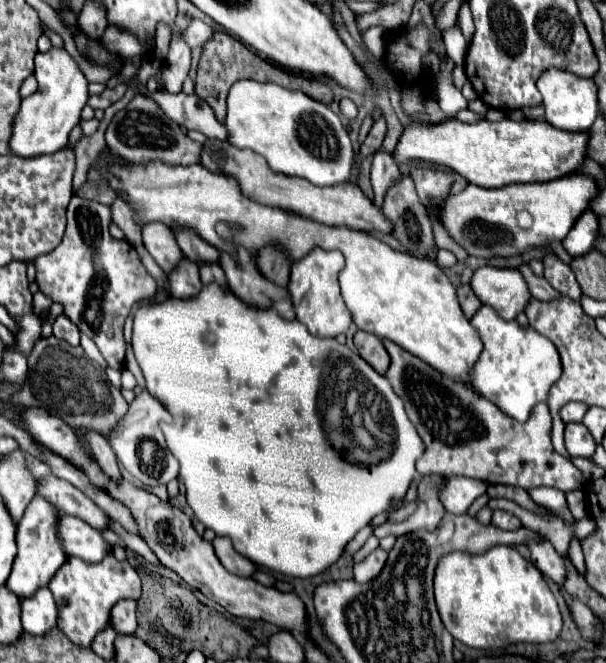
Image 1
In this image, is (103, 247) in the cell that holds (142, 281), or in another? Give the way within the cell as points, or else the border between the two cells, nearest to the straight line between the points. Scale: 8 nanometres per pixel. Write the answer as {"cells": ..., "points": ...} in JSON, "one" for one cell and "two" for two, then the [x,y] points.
{"cells":"one","points":[[141,277]]}

